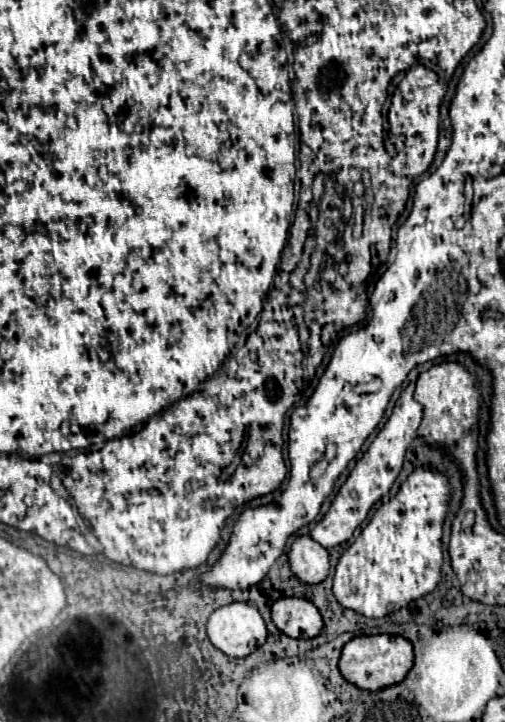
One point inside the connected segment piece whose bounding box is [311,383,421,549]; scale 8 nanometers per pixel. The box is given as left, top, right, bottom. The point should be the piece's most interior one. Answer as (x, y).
(372, 477)

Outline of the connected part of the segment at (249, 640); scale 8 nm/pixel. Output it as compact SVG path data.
M229 603L211 613L207 635L225 655L247 657L267 641L267 627L255 605Z

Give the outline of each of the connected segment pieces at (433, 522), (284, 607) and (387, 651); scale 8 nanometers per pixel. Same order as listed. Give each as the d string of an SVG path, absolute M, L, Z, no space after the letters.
M427 465L415 467L413 473L397 491L397 495L375 511L367 527L341 555L333 577L333 593L337 601L359 615L385 617L387 613L391 613L391 609L401 609L411 601L431 593L441 579L441 565L443 565L441 537L443 537L443 521L449 509L449 499L451 499L451 485L447 475Z
M283 597L273 603L271 615L277 629L293 639L313 639L323 629L319 609L307 599Z
M401 635L355 637L343 647L343 653L339 659L341 675L349 683L357 685L359 689L367 689L367 691L377 691L377 689L401 683L411 667L413 667L413 645L409 639Z

